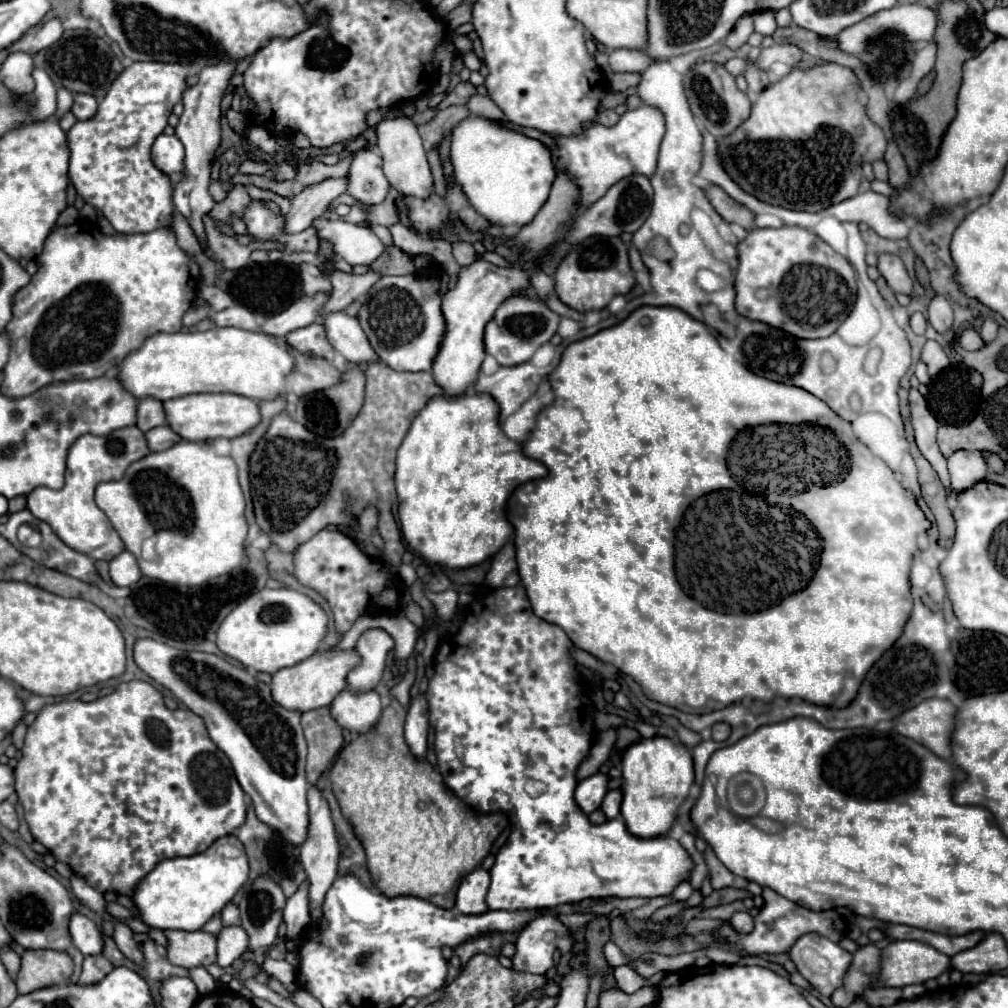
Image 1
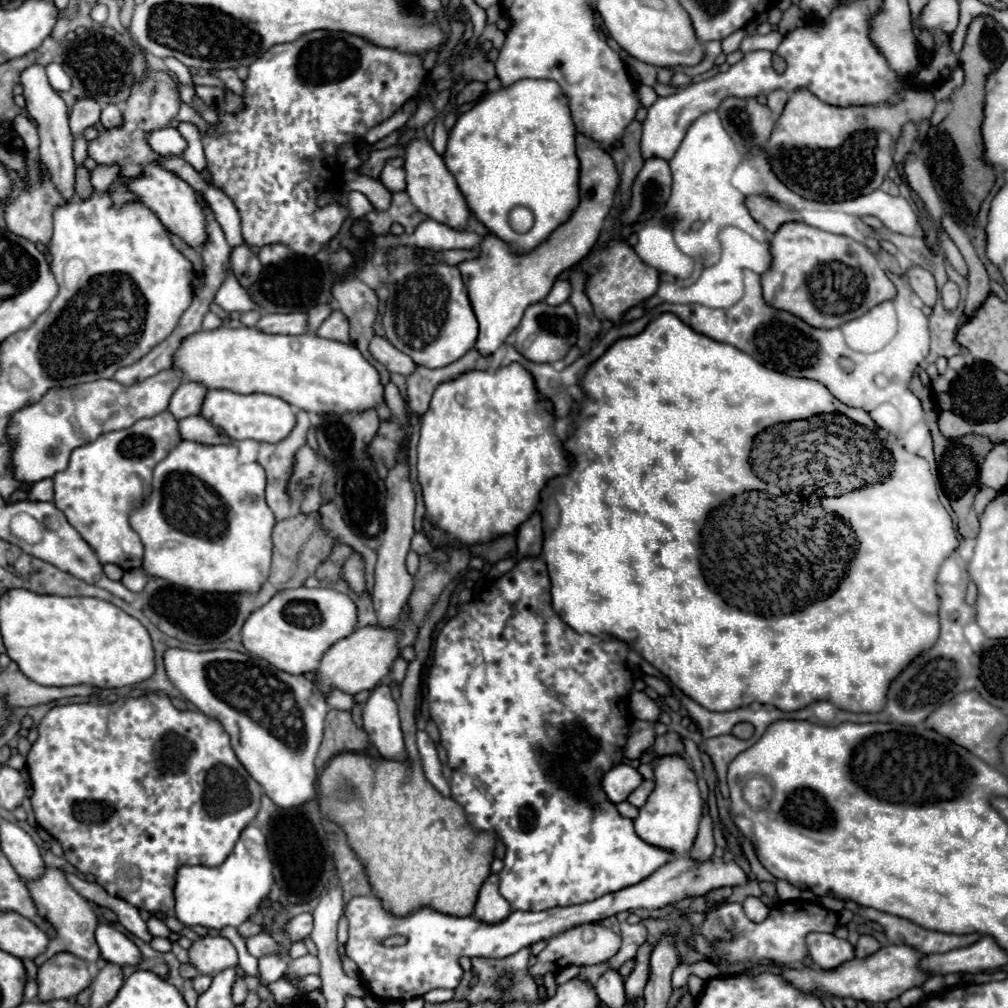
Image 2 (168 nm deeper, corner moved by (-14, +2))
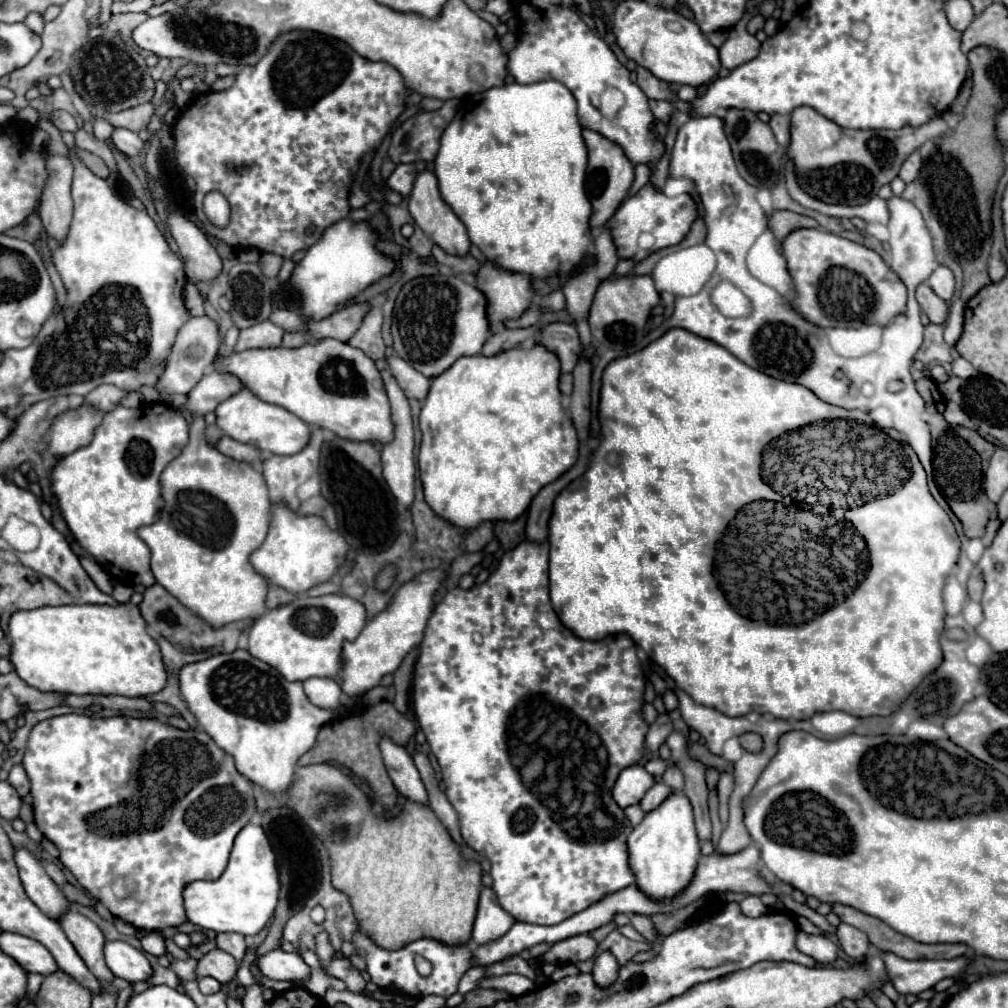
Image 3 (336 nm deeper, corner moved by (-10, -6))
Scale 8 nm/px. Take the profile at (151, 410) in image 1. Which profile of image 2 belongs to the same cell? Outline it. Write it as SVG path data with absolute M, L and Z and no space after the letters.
M182 383L174 395L170 397L170 403L168 403L168 411L180 421L184 417L190 417L190 415L198 415L200 413L200 407L202 407L202 401L204 401L204 395L206 395L206 389L198 383Z

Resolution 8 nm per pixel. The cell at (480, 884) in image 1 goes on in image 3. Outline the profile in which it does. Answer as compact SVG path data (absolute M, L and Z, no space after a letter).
M490 887L482 889L478 913L476 913L476 921L474 921L474 931L472 931L472 941L478 945L496 941L496 937L502 937L504 933L508 933L508 929L514 923L516 923L516 919L500 907L494 891Z

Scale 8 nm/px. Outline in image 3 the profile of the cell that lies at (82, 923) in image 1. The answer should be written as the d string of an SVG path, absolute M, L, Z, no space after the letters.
M108 941L104 945L104 955L106 955L106 963L110 971L116 977L126 979L130 983L148 981L154 973L144 951L138 951L136 947L124 941Z

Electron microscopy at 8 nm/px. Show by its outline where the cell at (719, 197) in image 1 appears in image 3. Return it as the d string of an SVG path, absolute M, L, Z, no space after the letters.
M774 211L768 221L770 221L770 231L778 239L788 237L788 233L802 229L802 227L814 227L814 229L818 227L816 219L810 219L810 217L804 217L798 213L790 213L790 211Z

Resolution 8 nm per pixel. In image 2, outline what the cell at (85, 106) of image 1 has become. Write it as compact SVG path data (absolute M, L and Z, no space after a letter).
M106 105L100 113L100 123L110 129L110 127L116 127L122 123L122 111L118 109L118 105Z

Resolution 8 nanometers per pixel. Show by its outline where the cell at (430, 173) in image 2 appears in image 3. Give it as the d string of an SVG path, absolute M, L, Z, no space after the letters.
M424 171L416 177L414 181L414 189L412 189L412 195L410 195L410 201L408 201L408 209L410 209L410 215L414 217L416 225L438 245L442 247L446 253L450 255L468 255L470 251L470 239L468 239L468 233L464 229L464 223L456 217L456 213L452 213L452 209L448 209L448 205L442 201L440 197L440 191L438 191L438 181L434 177L434 173L430 171Z

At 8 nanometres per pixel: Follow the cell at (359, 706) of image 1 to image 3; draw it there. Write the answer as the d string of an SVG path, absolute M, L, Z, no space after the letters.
M388 737L382 739L380 743L382 757L388 769L388 775L396 789L410 801L428 805L428 793L424 789L424 783L420 779L420 773L412 761L412 757L406 753L404 747L392 743Z

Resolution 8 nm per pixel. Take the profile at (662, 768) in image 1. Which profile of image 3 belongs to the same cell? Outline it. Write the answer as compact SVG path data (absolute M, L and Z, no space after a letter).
M674 791L658 809L650 811L642 819L642 823L628 835L628 863L636 877L636 885L646 897L654 901L662 901L668 897L676 897L676 893L682 893L688 887L688 881L692 881L698 857L700 841L694 829L692 805L680 791Z

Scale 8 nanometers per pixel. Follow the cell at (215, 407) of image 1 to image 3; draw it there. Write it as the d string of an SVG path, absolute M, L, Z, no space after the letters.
M242 389L216 407L216 425L224 431L224 435L274 455L294 455L310 441L310 425L278 405L260 401L250 389Z

